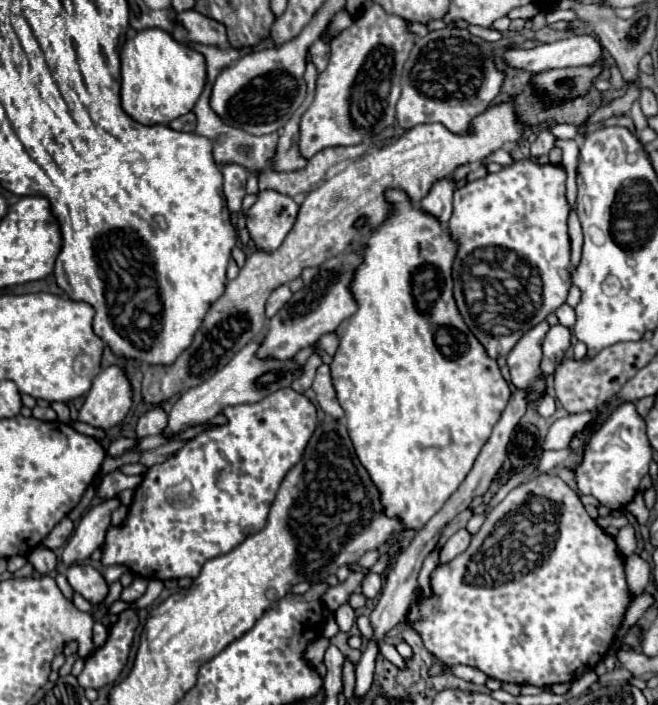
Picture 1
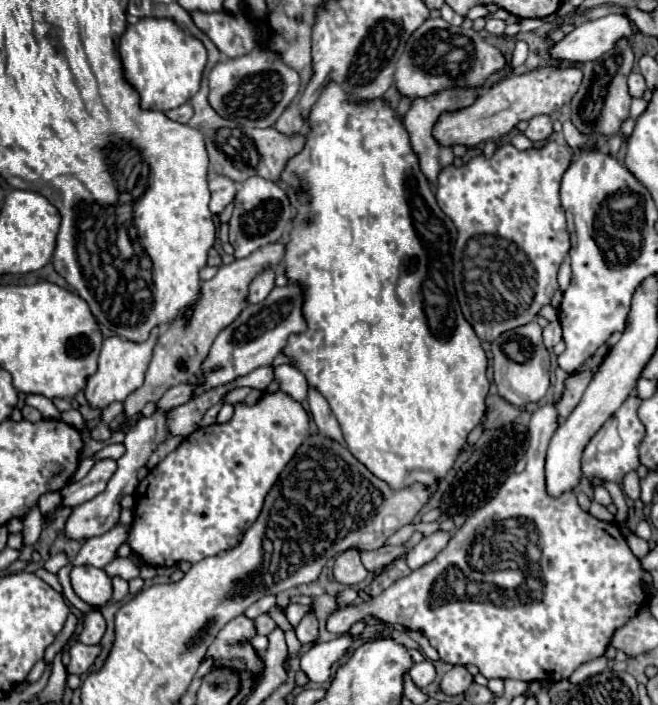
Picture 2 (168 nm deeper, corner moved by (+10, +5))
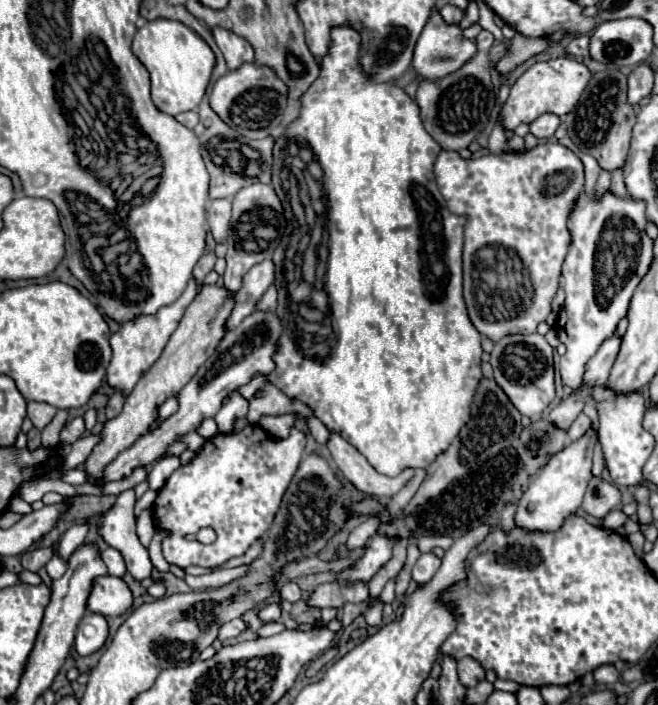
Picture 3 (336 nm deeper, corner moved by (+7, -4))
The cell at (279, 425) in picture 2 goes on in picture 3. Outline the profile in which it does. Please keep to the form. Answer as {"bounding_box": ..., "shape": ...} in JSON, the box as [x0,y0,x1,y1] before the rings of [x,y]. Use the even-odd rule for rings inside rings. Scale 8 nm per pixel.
{"bounding_box":[153,425,307,569],"shape":[[[247,425],[237,433],[219,433],[211,439],[205,441],[203,449],[197,451],[197,455],[187,463],[181,465],[173,475],[165,481],[165,485],[157,491],[157,499],[153,503],[155,513],[153,513],[153,525],[157,529],[167,531],[169,535],[163,537],[163,557],[181,569],[189,565],[199,565],[199,567],[215,567],[229,557],[243,555],[271,525],[281,497],[293,479],[303,451],[305,451],[307,439],[305,433],[297,427],[291,427],[289,437],[285,439],[275,439],[269,437],[259,425]],[[211,527],[217,535],[217,539],[211,545],[201,545],[197,539],[187,539],[189,535],[199,533],[199,529]]]}

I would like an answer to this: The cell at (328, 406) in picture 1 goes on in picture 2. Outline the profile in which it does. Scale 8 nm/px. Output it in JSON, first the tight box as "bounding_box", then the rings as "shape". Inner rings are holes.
{"bounding_box":[308,388,344,444],"shape":[[[314,388],[308,390],[308,404],[310,404],[310,412],[312,412],[312,418],[318,426],[318,430],[322,430],[324,436],[328,436],[330,440],[336,440],[340,444],[344,444],[344,438],[342,438],[342,430],[336,422],[336,416],[332,414],[328,402],[324,400],[324,396],[320,396],[320,392],[316,392]]]}

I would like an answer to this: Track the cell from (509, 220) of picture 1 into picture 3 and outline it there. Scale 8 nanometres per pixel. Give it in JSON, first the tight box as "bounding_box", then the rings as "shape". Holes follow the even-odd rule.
{"bounding_box":[435,141,583,343],"shape":[[[555,141],[517,155],[501,153],[479,159],[461,159],[455,151],[441,151],[435,161],[435,177],[449,211],[467,219],[463,247],[463,297],[471,323],[493,343],[503,335],[533,333],[551,313],[551,301],[559,287],[561,265],[571,243],[567,219],[575,199],[583,193],[581,159],[571,149]],[[547,185],[551,185],[551,189],[567,187],[557,195],[547,195]]]}

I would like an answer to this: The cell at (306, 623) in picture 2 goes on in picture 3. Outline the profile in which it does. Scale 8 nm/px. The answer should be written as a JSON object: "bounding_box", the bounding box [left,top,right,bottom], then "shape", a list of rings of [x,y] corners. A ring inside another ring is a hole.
{"bounding_box":[279,583,301,603],"shape":[[[295,583],[283,585],[283,589],[281,589],[279,593],[281,593],[283,599],[287,599],[287,601],[291,601],[291,603],[297,603],[297,601],[301,599],[301,589],[299,589]]]}

